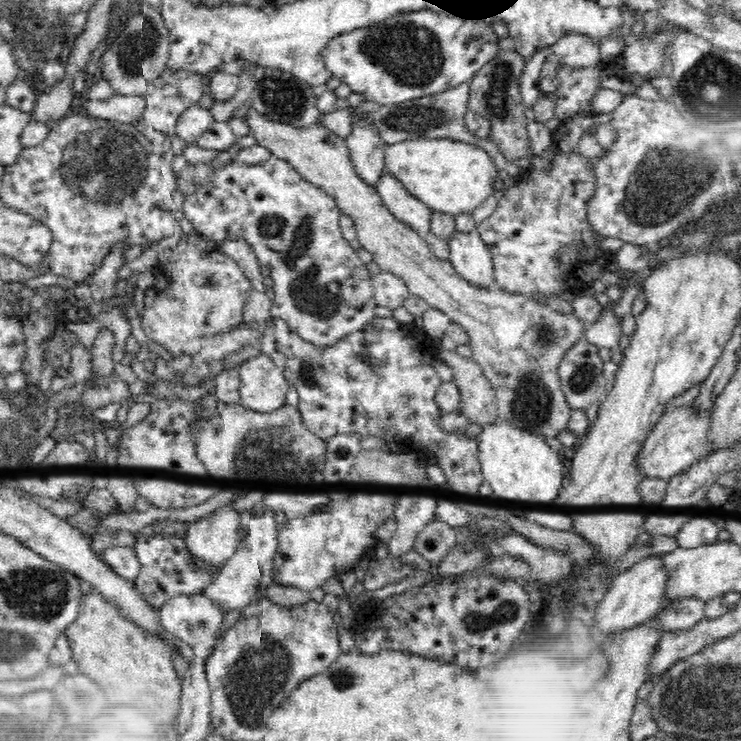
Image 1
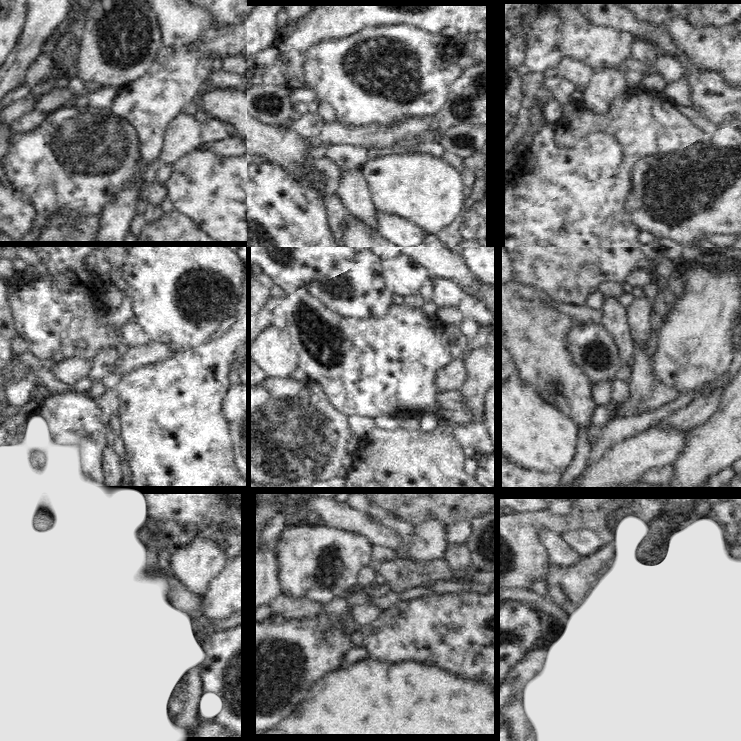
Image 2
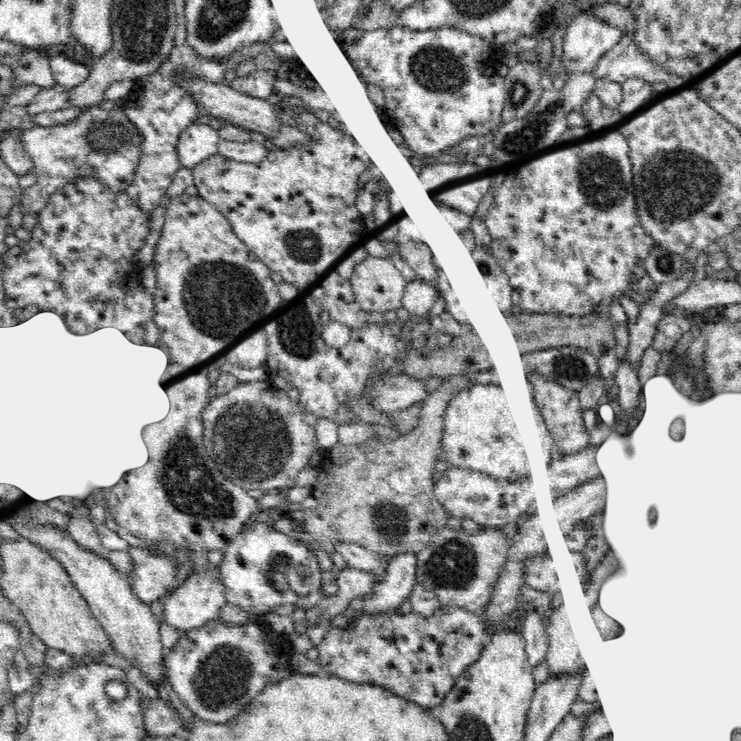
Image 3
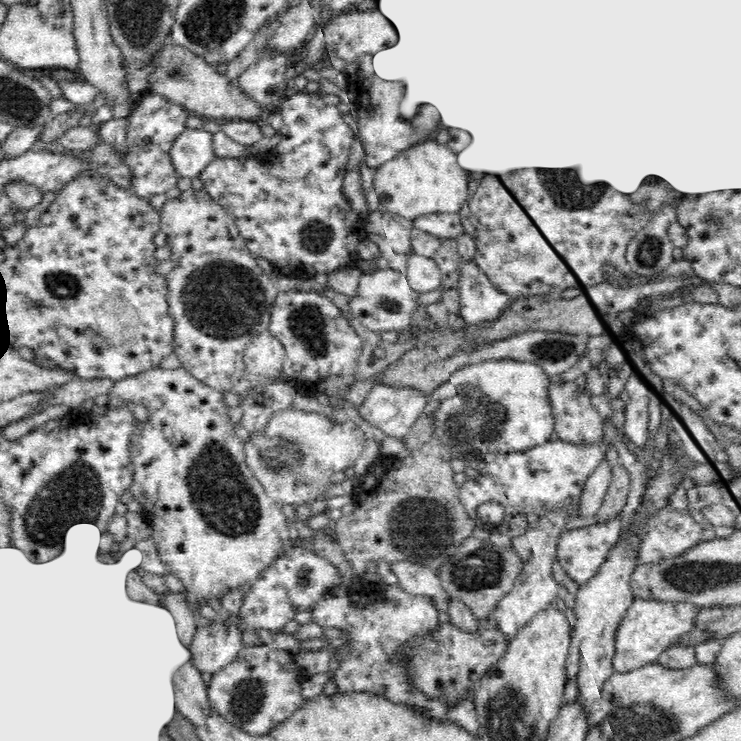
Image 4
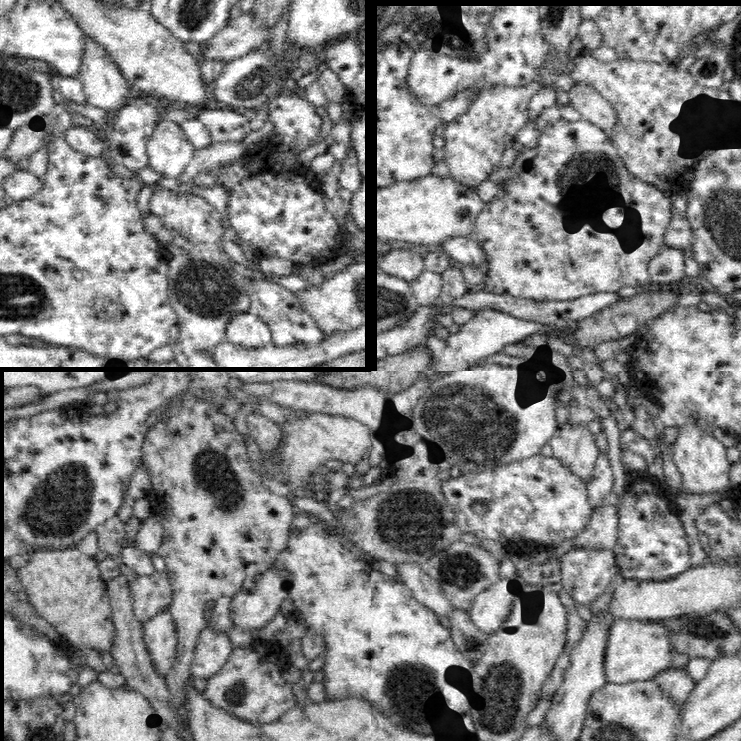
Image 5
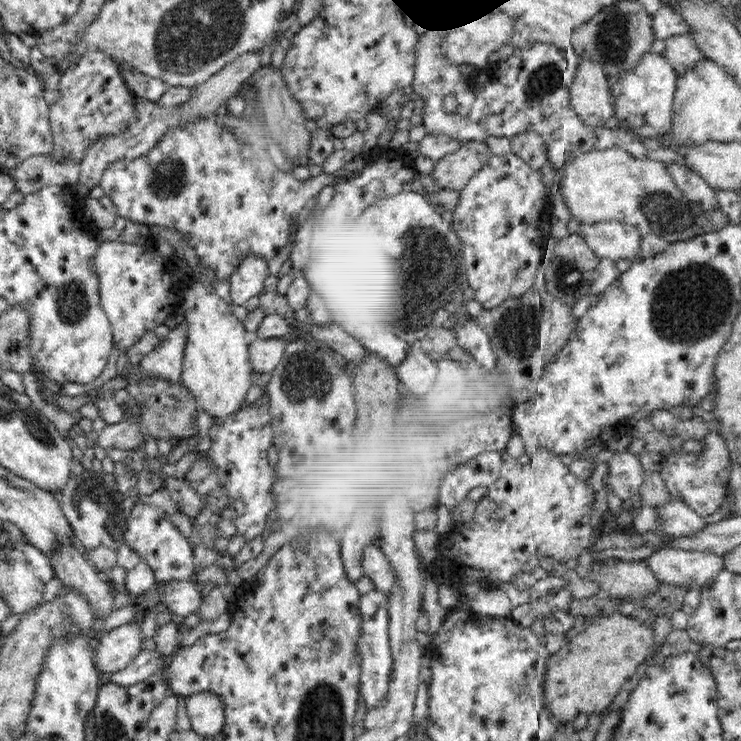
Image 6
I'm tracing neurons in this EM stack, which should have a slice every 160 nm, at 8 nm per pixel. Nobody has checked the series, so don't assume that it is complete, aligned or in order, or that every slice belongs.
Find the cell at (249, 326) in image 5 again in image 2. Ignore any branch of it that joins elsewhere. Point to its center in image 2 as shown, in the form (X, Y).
(273, 351)

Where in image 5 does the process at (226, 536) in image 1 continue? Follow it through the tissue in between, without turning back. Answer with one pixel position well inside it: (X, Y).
(159, 633)

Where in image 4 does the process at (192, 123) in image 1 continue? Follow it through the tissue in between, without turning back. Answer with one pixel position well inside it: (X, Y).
(193, 151)

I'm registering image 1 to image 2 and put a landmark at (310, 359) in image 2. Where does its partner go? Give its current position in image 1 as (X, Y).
(294, 380)

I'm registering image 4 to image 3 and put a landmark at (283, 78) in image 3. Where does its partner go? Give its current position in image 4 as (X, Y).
(288, 71)

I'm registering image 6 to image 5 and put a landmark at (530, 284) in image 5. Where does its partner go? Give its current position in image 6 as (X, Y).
(270, 231)

